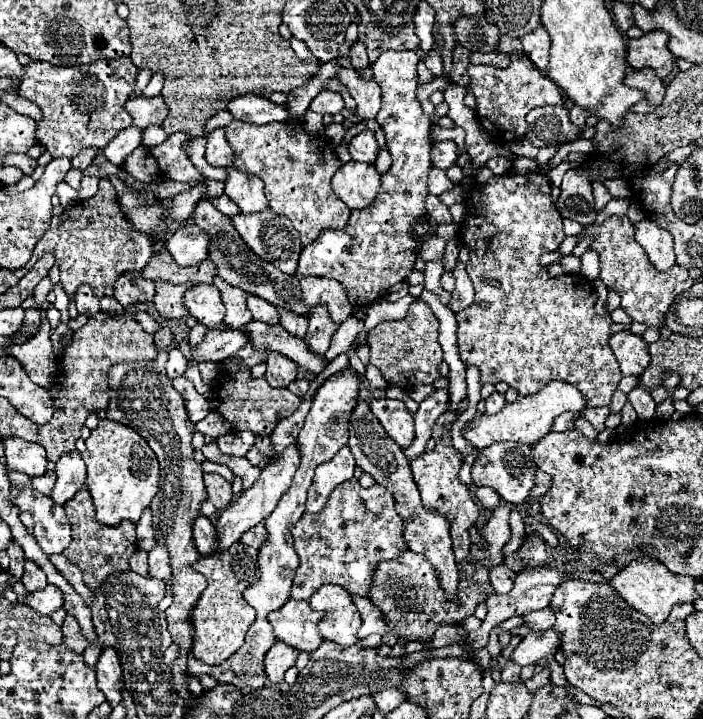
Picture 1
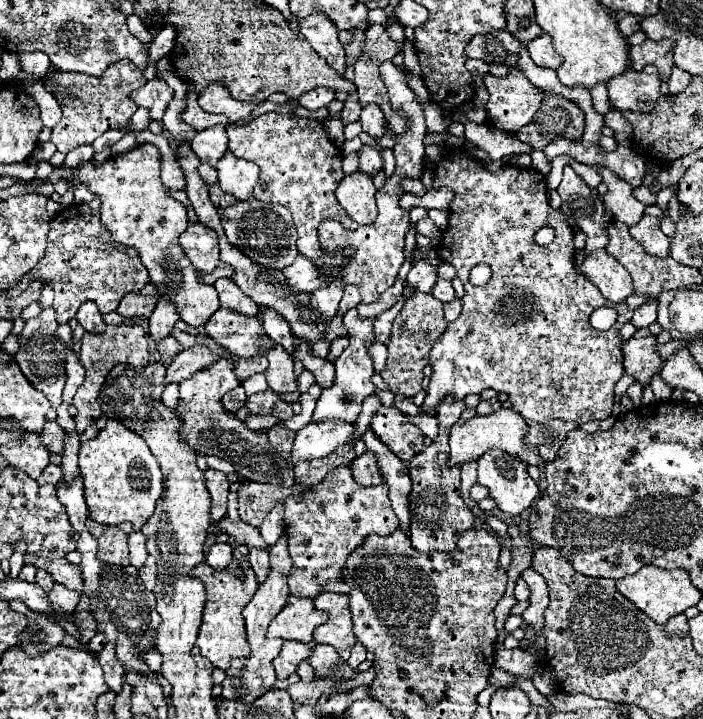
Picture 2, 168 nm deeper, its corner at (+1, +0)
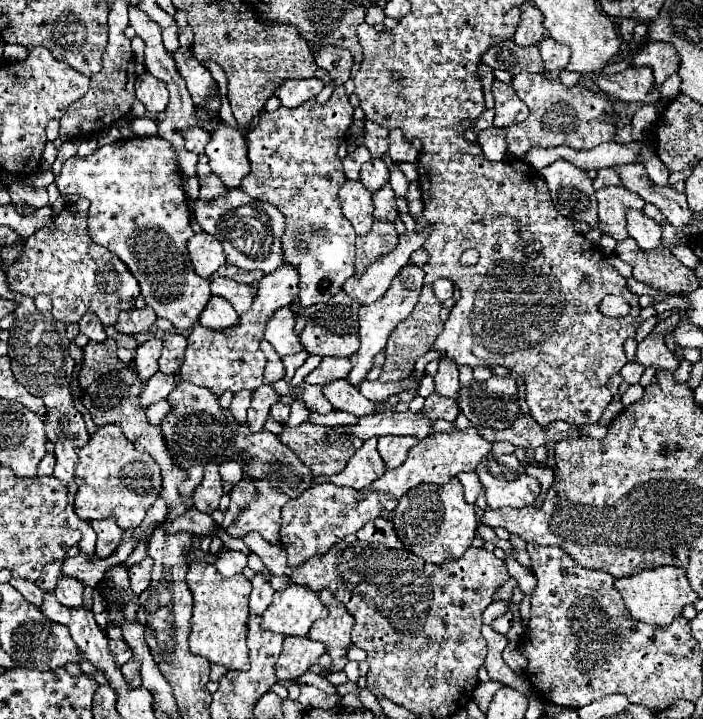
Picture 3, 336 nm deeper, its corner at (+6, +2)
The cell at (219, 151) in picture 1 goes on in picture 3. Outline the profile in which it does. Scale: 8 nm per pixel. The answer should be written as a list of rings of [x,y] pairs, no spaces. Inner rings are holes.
[[[187,128],[187,130],[183,130],[183,140],[185,140],[185,148],[189,152],[201,154],[209,140],[209,134],[205,134],[203,128]]]

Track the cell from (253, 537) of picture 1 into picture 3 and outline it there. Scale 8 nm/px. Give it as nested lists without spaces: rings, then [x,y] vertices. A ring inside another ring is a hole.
[[[269,572],[267,574],[257,574],[253,578],[253,592],[251,592],[251,616],[261,616],[267,606],[271,604],[271,596],[273,596],[273,588],[271,584],[267,582],[267,576],[271,576]]]

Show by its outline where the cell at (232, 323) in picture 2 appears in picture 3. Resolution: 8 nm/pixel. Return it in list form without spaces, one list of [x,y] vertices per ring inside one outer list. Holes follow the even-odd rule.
[[[211,296],[211,300],[207,302],[205,310],[199,316],[199,322],[201,326],[223,330],[227,326],[235,326],[235,322],[239,322],[239,314],[233,310],[233,306],[225,298]]]

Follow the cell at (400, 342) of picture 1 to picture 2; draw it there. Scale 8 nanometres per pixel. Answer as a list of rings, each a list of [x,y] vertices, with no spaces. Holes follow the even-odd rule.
[[[414,292],[396,320],[392,322],[392,334],[388,340],[388,360],[384,370],[380,372],[384,382],[388,384],[390,392],[394,394],[404,394],[404,396],[414,396],[422,390],[422,378],[424,378],[424,366],[430,364],[430,350],[434,342],[442,336],[446,330],[448,322],[444,320],[442,314],[442,302],[436,300],[432,294],[420,294]]]

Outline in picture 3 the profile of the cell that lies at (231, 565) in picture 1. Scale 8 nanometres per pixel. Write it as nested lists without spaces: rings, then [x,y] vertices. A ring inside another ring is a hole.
[[[191,562],[187,574],[187,586],[193,594],[193,630],[189,636],[189,646],[193,654],[207,658],[209,662],[223,664],[231,670],[249,668],[249,648],[247,648],[247,618],[249,618],[249,594],[251,582],[243,574],[231,578],[221,576],[213,564]]]

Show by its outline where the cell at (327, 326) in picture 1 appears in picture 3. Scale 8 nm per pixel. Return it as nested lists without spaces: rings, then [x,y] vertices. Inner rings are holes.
[[[335,86],[331,98],[325,104],[319,104],[315,98],[307,100],[303,106],[285,108],[277,112],[263,112],[257,126],[247,132],[247,148],[251,172],[243,178],[241,188],[257,200],[269,202],[281,210],[285,216],[285,234],[283,234],[283,260],[299,272],[299,304],[303,308],[327,302],[335,296],[347,278],[355,274],[355,230],[351,222],[343,216],[339,204],[339,188],[345,184],[343,164],[337,158],[339,140],[345,138],[353,122],[353,106],[345,92],[345,86]]]

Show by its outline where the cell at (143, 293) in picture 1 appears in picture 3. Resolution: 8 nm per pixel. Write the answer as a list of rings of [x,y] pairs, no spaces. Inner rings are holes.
[[[149,306],[141,308],[141,310],[129,310],[129,312],[119,314],[119,322],[115,324],[115,330],[121,334],[127,334],[127,336],[137,336],[141,332],[149,332],[155,318],[157,316]]]

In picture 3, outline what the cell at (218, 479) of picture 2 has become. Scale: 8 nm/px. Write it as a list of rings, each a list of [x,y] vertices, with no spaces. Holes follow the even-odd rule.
[[[207,464],[205,466],[205,478],[203,482],[195,488],[195,508],[201,510],[203,514],[213,514],[219,508],[219,500],[223,496],[221,488],[221,476],[217,472],[217,464]]]

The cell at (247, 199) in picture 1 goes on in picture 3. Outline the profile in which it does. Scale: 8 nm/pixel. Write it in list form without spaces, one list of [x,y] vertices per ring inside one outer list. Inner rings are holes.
[[[197,108],[197,118],[201,122],[201,128],[207,130],[211,136],[211,140],[205,146],[211,170],[223,180],[223,184],[229,190],[237,188],[241,180],[249,174],[247,144],[241,130],[221,120],[213,124],[213,120],[219,116],[211,114],[205,108]]]

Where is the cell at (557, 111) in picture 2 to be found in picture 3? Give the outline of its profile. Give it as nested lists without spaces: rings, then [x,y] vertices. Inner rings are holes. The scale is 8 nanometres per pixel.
[[[517,74],[511,82],[517,96],[529,106],[529,116],[525,122],[505,128],[509,154],[523,160],[531,148],[553,148],[569,146],[573,150],[589,150],[603,142],[613,142],[617,132],[617,112],[611,100],[601,92],[591,92],[577,86],[563,86],[557,80],[549,80],[543,74]]]

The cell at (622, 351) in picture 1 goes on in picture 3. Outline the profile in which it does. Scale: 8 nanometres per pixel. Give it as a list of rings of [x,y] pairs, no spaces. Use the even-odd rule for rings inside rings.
[[[673,312],[665,322],[657,324],[653,328],[651,336],[637,346],[639,364],[643,364],[645,368],[653,366],[653,368],[663,368],[663,370],[671,370],[671,372],[679,368],[679,356],[667,348],[665,338],[663,338],[663,334],[667,330],[673,330],[677,326],[677,322],[679,322],[679,314]]]

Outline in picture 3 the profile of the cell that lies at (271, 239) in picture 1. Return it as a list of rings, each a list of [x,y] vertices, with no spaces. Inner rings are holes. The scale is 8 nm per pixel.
[[[233,188],[213,200],[195,200],[193,212],[199,226],[223,244],[229,264],[243,270],[263,270],[265,274],[277,270],[283,264],[281,236],[285,230],[285,218],[275,206],[247,196],[241,188]]]

